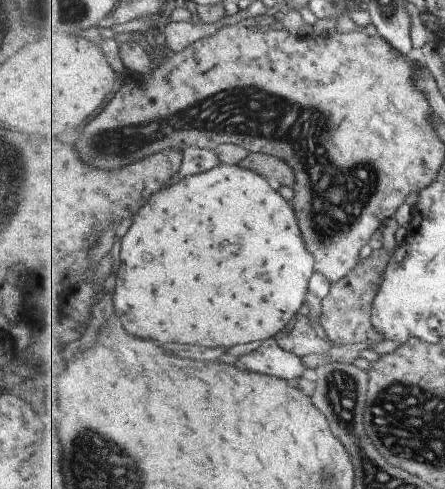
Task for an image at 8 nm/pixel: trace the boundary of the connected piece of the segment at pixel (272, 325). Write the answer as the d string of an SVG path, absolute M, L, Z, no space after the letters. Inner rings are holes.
M218 164L208 171L194 175L188 175L179 180L177 184L165 188L163 192L157 192L153 200L137 214L137 220L133 222L133 228L129 230L129 236L123 240L123 254L121 254L123 266L117 282L117 294L115 294L115 310L119 318L123 320L125 328L141 338L153 338L161 342L185 342L185 344L201 344L201 346L235 346L235 344L247 344L255 340L267 340L279 334L287 324L295 318L297 312L305 308L305 298L309 290L309 282L315 272L316 260L313 253L309 252L295 210L291 204L267 182L265 176L254 170L245 168L244 165ZM159 224L165 224L167 228L161 228Z

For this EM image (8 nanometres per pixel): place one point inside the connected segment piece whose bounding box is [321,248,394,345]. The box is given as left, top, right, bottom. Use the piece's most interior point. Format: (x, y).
(347, 307)

